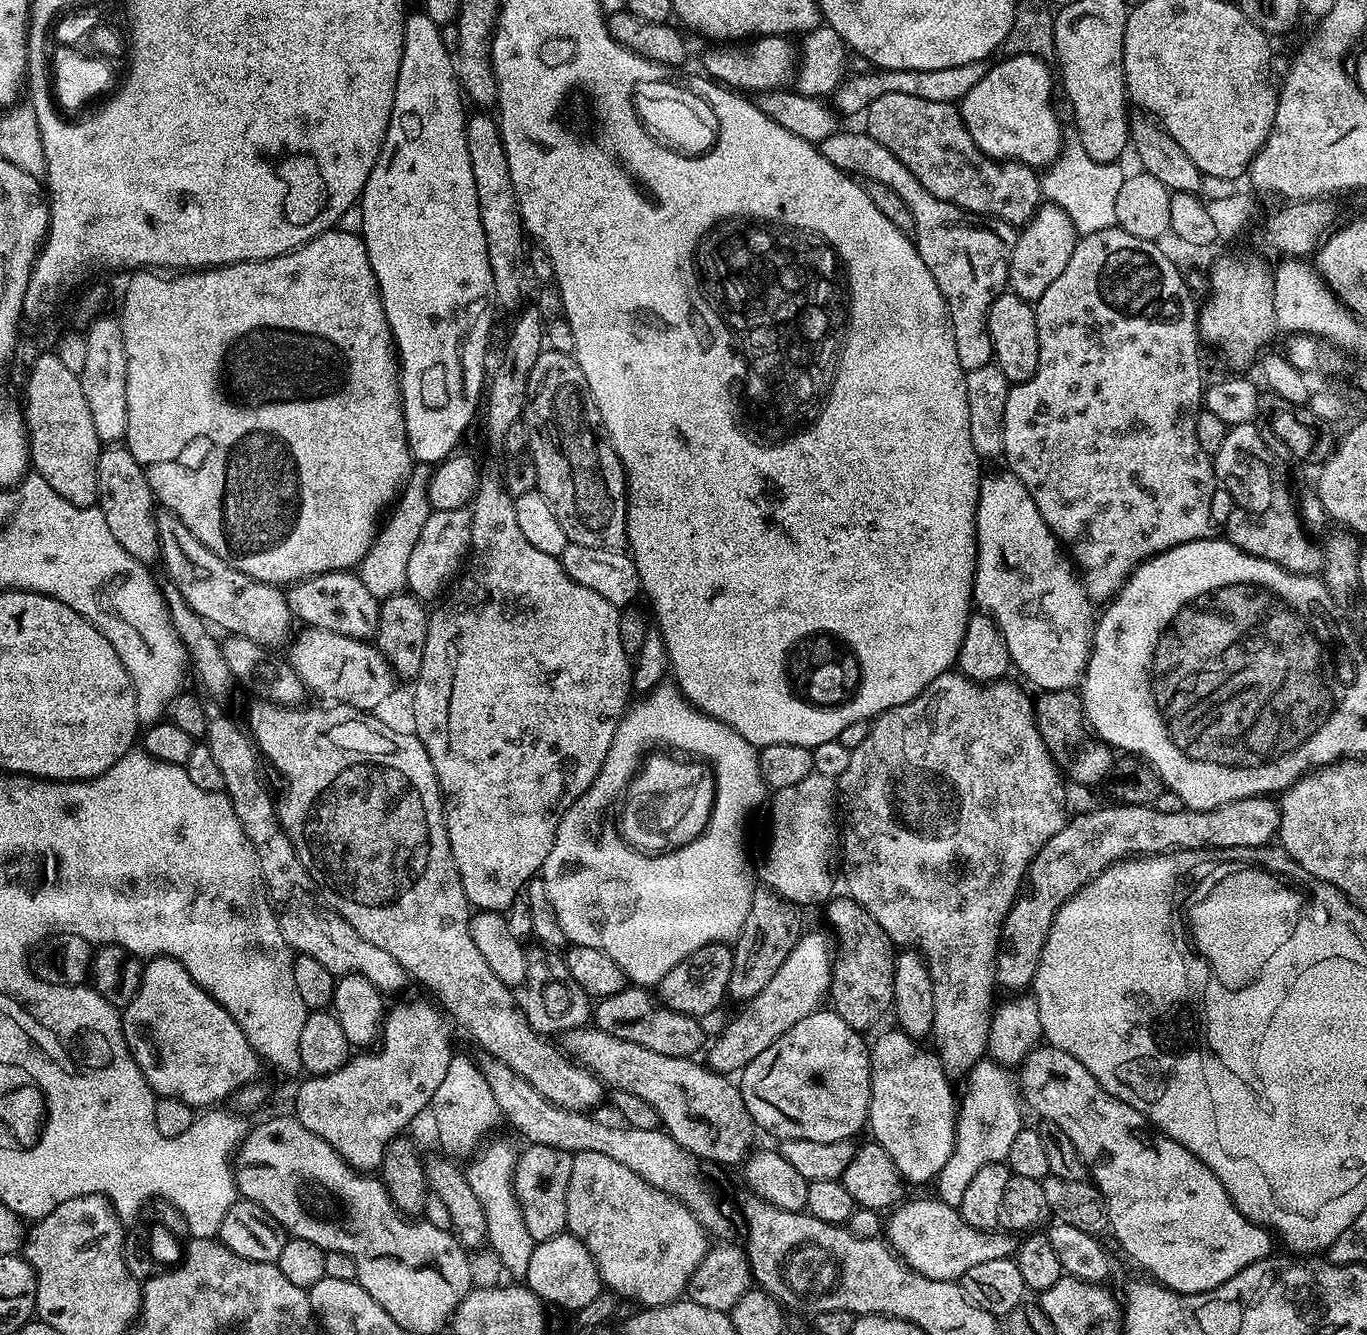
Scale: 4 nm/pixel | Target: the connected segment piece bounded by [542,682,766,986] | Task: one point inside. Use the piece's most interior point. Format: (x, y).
(648, 911)

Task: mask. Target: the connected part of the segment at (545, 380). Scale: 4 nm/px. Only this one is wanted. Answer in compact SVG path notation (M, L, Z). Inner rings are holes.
M546 350L538 362L534 362L534 370L530 370L528 379L528 401L522 422L528 435L526 452L537 466L535 491L541 492L546 502L550 502L550 510L554 510L562 530L566 530L569 544L623 549L628 538L626 473L618 454L612 448L612 441L604 431L602 414L590 394L586 374L582 374L575 355Z

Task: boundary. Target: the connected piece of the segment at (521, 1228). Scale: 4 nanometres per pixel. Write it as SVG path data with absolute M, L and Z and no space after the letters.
M490 1148L471 1167L467 1167L466 1175L470 1190L474 1190L486 1214L487 1245L496 1251L501 1266L512 1275L509 1277L524 1278L530 1270L530 1254L534 1254L537 1241L530 1238L530 1230L526 1230L526 1222L522 1222L522 1210L512 1188L512 1169L516 1167L516 1158L517 1153L508 1148Z

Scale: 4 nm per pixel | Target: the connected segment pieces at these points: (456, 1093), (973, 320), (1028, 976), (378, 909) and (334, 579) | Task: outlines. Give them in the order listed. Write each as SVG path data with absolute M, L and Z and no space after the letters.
M460 1054L453 1055L450 1066L446 1066L442 1083L438 1090L434 1090L431 1112L432 1120L436 1123L436 1136L445 1148L441 1149L452 1158L470 1155L483 1142L484 1135L502 1120L498 1102L494 1102L494 1094L490 1094L490 1086L486 1086L479 1063L475 1059L467 1060Z
M838 130L830 134L830 138L821 140L818 147L826 162L838 170L864 180L883 182L898 194L898 198L902 198L902 202L906 202L906 206L910 206L916 231L914 243L948 307L954 351L958 353L962 370L967 374L993 363L988 315L990 306L1008 288L1008 265L1012 262L1017 229L997 216L979 216L942 198L934 198L934 194L930 194L930 190L926 190L926 186L922 186L922 182L918 182L918 178L914 178L898 158L894 158L894 154L890 154L890 150L886 150L886 146L867 131Z
M1267 795L1231 800L1208 810L1185 807L1178 814L1162 814L1162 810L1146 804L1115 803L1109 808L1092 808L1081 816L1073 815L1062 826L1062 830L1058 830L1058 834L1054 834L1054 838L1050 838L1050 842L1046 842L1046 846L1042 846L1042 850L1033 858L1032 865L1028 867L1027 887L1017 896L1012 909L1008 911L1008 917L1004 919L1002 940L1006 947L996 958L996 983L1001 989L1024 990L1031 985L1040 961L1040 951L1050 934L1050 926L1058 910L1078 889L1085 888L1109 864L1141 854L1171 852L1181 848L1262 848L1271 845L1280 831L1279 803Z
M256 702L256 705L248 712L249 725L247 724L247 727L250 729L250 735L257 749L262 753L263 759L267 763L269 760L288 779L288 793L285 794L284 801L281 799L278 804L280 824L284 828L285 834L290 838L302 866L306 866L308 876L318 889L324 903L342 918L346 918L346 922L350 922L350 926L354 926L354 930L358 930L358 934L362 934L362 938L366 938L366 942L374 942L374 946L382 946L382 950L386 950L386 954L390 954L390 958L394 958L398 962L398 966L402 966L413 981L417 980L422 987L429 988L436 995L435 1003L449 1017L452 1015L484 1047L483 1051L487 1055L506 1062L506 1066L510 1066L510 1070L514 1070L522 1078L526 1078L526 1082L530 1082L530 1086L534 1086L534 1090L538 1090L538 1094L542 1094L542 1098L546 1098L554 1106L565 1108L571 1112L591 1113L593 1111L591 1108L599 1106L604 1092L606 1096L605 1085L593 1072L580 1067L579 1064L565 1056L555 1043L547 1044L549 1041L531 1028L523 1007L518 1003L518 996L516 998L512 993L515 991L509 985L503 984L494 974L494 970L490 970L486 958L482 958L478 946L474 946L474 938L470 938L468 933L470 902L462 890L462 878L458 874L450 850L448 827L444 821L444 797L440 791L438 778L434 774L434 766L430 762L430 754L426 754L420 739L411 731L399 732L398 729L391 728L386 721L379 720L376 714L351 708L349 704L333 703L331 706L320 706L324 708L308 707L292 706L287 708L267 702Z
M355 571L324 572L320 576L310 576L287 589L288 608L301 625L310 628L325 628L355 640L371 641L378 630L381 601L366 590Z

